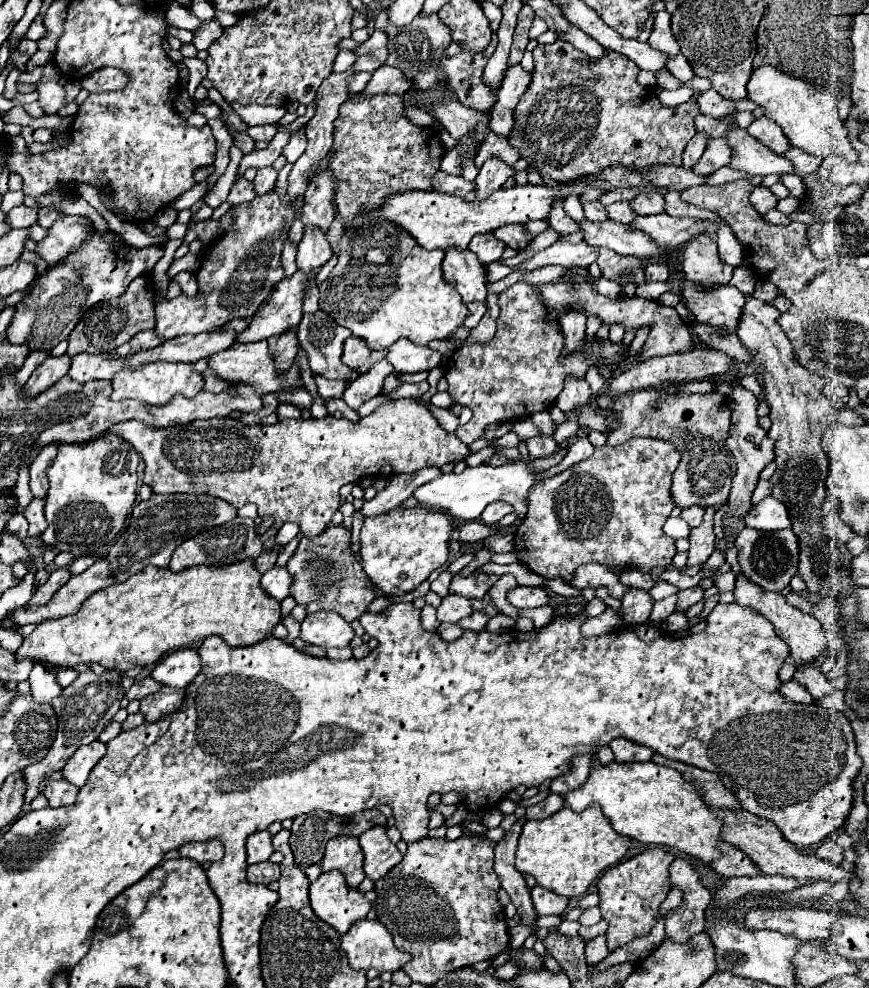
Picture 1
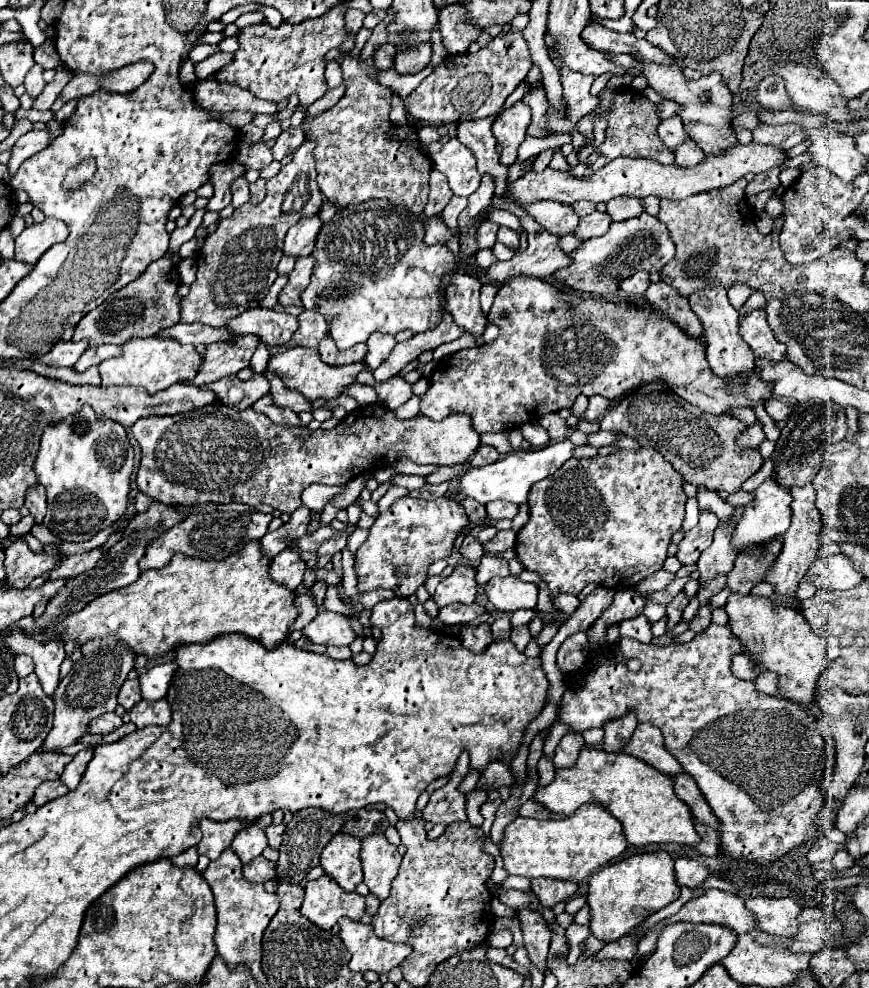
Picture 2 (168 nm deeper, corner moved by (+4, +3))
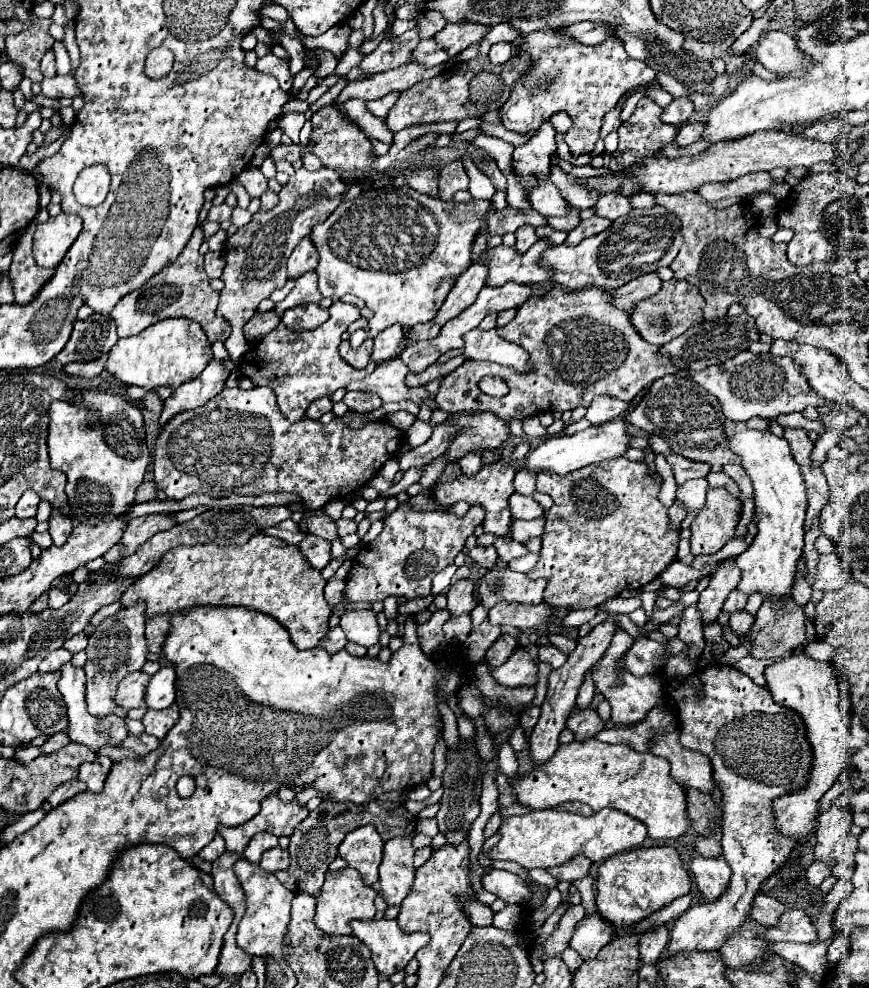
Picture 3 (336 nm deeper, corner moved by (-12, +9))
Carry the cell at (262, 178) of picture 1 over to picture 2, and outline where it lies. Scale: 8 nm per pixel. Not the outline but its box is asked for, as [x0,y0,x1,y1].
[250,177,266,203]

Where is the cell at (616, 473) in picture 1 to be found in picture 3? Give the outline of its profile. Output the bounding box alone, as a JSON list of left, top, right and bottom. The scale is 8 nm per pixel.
[526,457,680,609]

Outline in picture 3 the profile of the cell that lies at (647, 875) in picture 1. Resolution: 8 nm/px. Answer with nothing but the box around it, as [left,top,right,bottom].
[594,847,690,925]

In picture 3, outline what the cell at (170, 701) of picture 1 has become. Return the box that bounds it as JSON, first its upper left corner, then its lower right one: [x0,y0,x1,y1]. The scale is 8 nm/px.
[142,705,178,739]

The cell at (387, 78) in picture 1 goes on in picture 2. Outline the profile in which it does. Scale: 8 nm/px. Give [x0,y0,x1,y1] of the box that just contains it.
[394,43,430,75]

